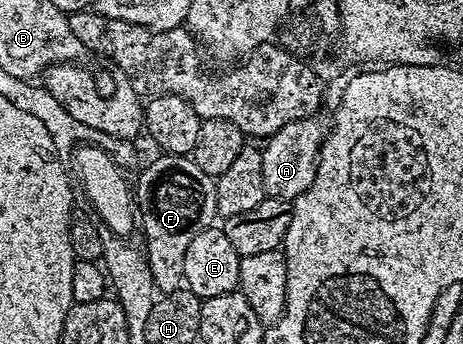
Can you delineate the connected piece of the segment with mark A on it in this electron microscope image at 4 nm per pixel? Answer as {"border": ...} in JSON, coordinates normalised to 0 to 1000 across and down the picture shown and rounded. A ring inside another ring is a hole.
{"border":[[[689,334],[663,337],[644,355],[626,355],[626,366],[609,366],[587,395],[568,410],[566,448],[566,541],[570,564],[583,581],[635,584],[674,538],[674,503],[687,456],[691,424],[704,392],[704,360],[691,352]]]}

